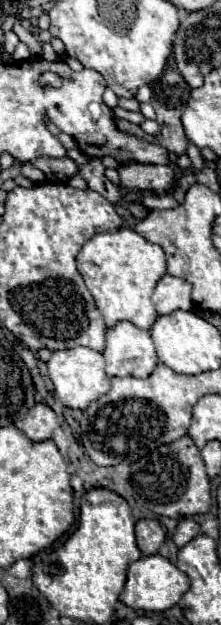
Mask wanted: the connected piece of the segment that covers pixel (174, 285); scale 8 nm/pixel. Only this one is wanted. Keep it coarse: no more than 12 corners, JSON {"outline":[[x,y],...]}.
{"outline":[[164,274],[154,290],[160,316],[192,310],[192,284]]}

